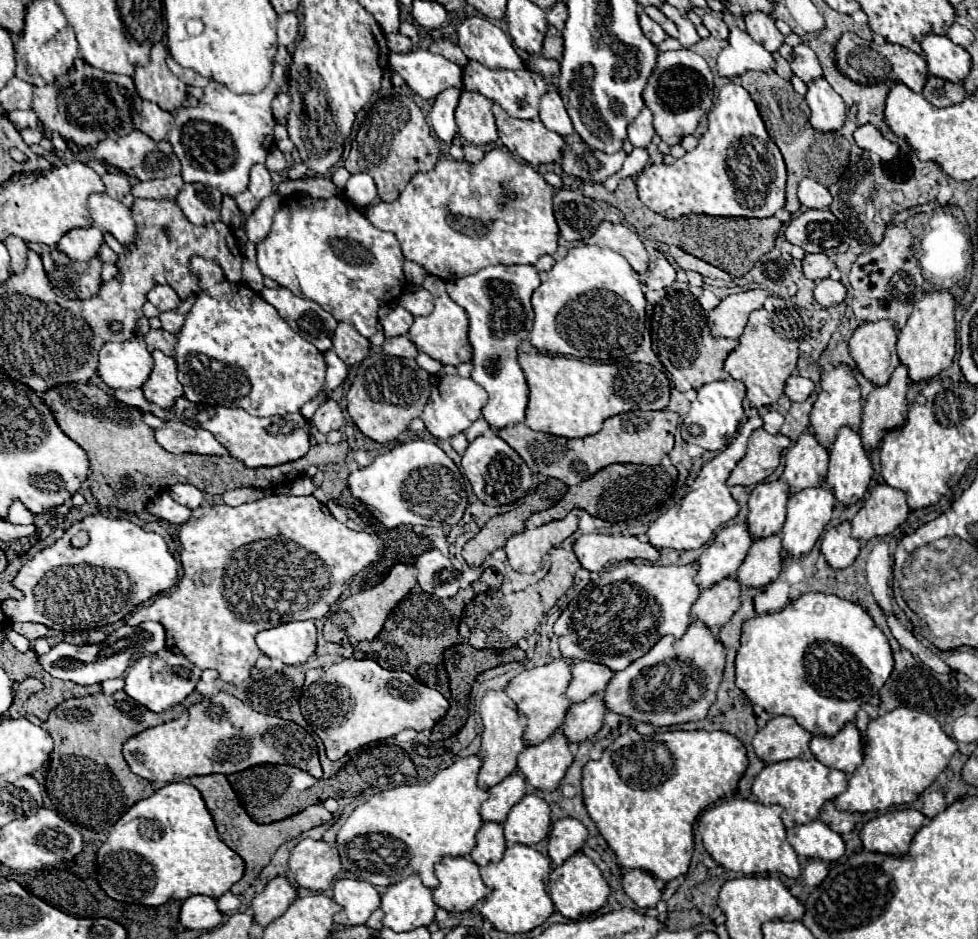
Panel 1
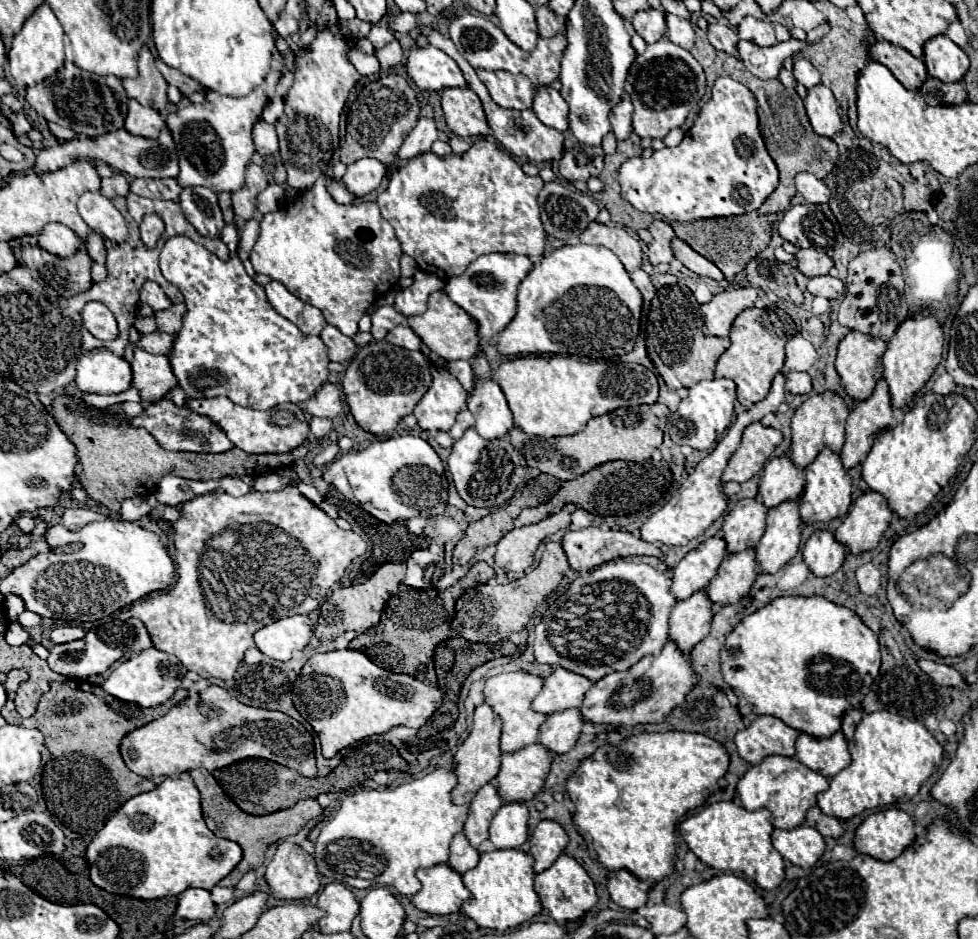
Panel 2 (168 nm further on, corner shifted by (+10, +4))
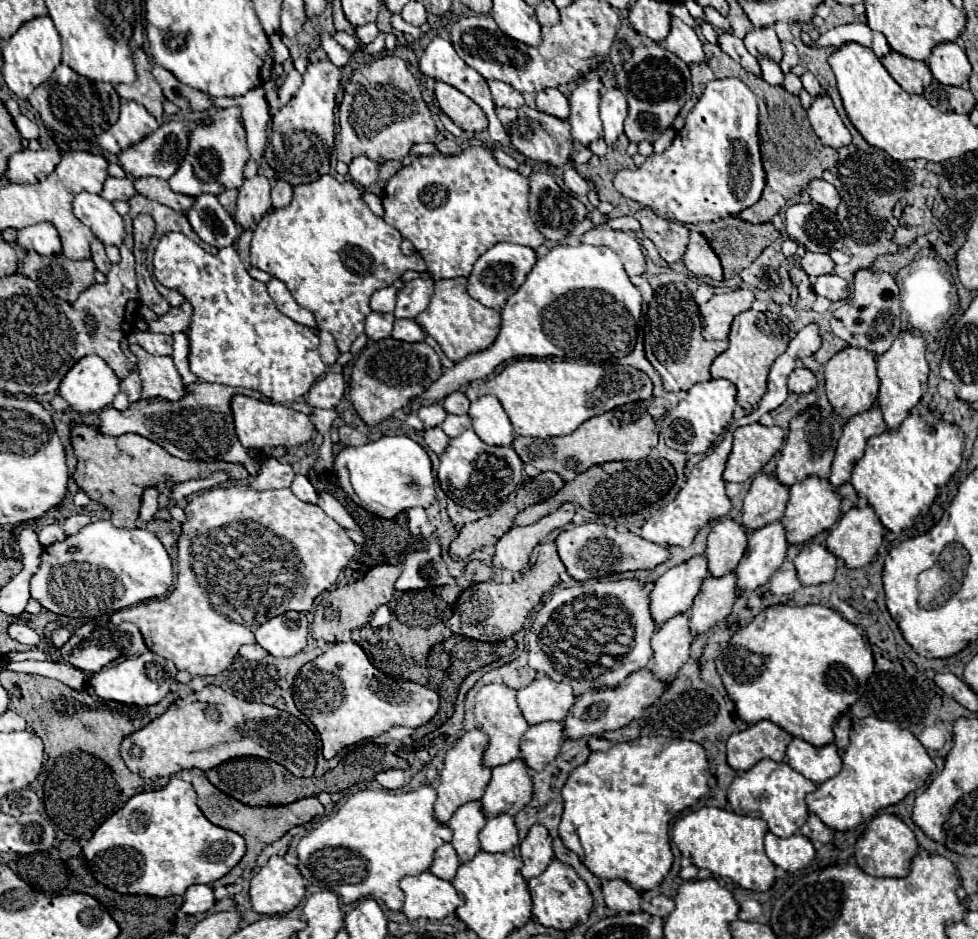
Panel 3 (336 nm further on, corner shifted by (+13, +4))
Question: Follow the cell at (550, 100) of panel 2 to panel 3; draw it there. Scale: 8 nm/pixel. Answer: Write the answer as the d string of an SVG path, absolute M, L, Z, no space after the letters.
M544 88L536 94L536 106L538 110L552 114L556 118L568 118L570 104L568 98L558 88Z

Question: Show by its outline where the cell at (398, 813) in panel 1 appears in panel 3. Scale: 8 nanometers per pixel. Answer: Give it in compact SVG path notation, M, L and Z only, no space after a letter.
M430 786L400 794L384 788L352 794L332 818L300 840L296 852L302 878L338 894L344 904L370 896L382 900L388 910L400 910L404 904L400 880L426 872L436 848L452 840L452 830L434 818L434 800L436 790Z

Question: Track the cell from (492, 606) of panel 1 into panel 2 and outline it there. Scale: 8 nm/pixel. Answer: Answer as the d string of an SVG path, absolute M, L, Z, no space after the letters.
M547 542L543 558L539 566L525 574L523 578L509 582L509 584L481 584L471 590L467 590L455 604L455 618L451 622L451 628L469 642L499 642L509 638L513 632L521 632L539 602L545 600L547 594L551 594L559 582L563 580L565 572L569 572L567 556L557 542Z

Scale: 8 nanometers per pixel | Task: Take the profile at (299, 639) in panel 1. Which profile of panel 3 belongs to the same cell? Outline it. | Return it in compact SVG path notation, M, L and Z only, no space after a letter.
M286 612L270 618L256 630L256 642L272 656L298 654L308 640L308 618L304 612Z

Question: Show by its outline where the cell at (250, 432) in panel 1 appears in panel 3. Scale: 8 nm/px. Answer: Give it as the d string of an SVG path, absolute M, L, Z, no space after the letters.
M234 396L232 398L232 412L234 412L234 424L238 440L244 448L256 448L262 450L266 446L296 446L310 440L314 434L314 424L310 418L302 412L296 412L288 406L274 404L274 402L262 402L254 400L250 396Z

